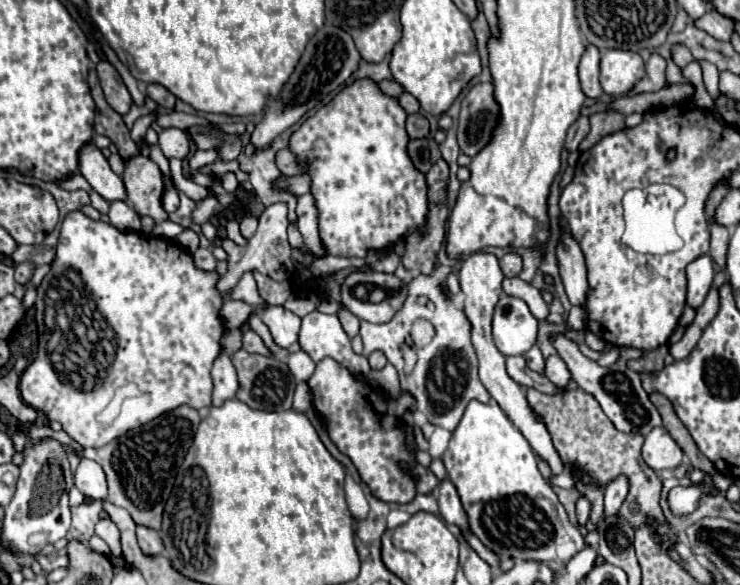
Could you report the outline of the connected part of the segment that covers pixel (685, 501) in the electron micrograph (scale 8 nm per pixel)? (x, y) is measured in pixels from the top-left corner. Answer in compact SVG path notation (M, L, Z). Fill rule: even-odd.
M703 482L703 484L697 484L697 486L689 486L689 488L683 488L683 486L677 486L669 492L669 506L675 514L689 514L697 508L697 500L701 494L715 494L715 488L713 484L709 482Z

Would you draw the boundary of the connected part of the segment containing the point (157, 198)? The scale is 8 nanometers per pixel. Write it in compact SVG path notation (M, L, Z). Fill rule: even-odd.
M141 154L129 158L121 178L127 190L127 200L133 204L139 216L151 216L155 222L167 220L169 214L161 202L163 174L151 158Z

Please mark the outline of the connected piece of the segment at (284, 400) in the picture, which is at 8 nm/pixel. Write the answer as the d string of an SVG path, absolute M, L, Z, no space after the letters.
M237 350L233 356L233 366L239 376L239 392L237 398L245 402L247 406L255 410L267 410L267 412L283 412L289 410L293 404L293 390L295 390L295 378L289 372L287 364L277 358L267 358L261 354L249 354L247 350Z

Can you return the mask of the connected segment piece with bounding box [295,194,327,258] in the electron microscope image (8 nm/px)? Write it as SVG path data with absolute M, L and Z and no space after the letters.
M305 194L297 200L297 228L303 236L303 242L307 246L307 252L313 258L323 258L327 252L323 250L323 244L319 240L319 232L317 232L317 208L315 208L315 200L311 194Z

